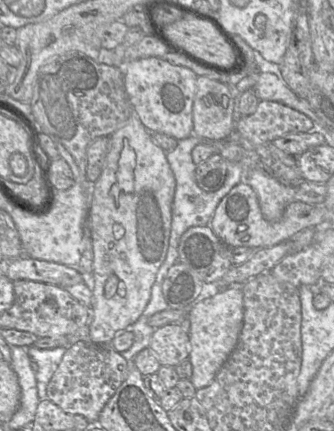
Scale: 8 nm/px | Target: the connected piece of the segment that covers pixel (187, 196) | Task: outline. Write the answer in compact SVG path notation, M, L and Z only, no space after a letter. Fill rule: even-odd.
M192 134L186 139L179 140L176 148L170 152L167 152L166 154L167 161L171 167L176 181L175 194L172 203L172 222L169 245L166 258L159 268L155 282L152 286L150 300L142 315L130 328L134 334L134 343L129 350L120 353L127 361L134 359L141 350L149 348L151 337L157 328L149 326L148 319L152 315L161 311L165 311L169 308L163 296L162 283L169 268L175 263L179 262L178 246L181 236L191 227L209 226L213 214L223 197L228 194L228 192L234 186L246 179L246 168L243 168L242 165L238 162L227 161L227 175L223 186L215 192L205 192L202 190L196 182L195 169L197 165L194 164L192 159L193 148L202 142L205 141L202 138Z

